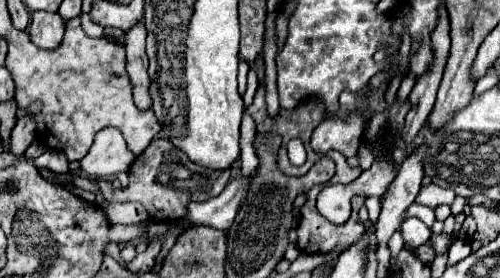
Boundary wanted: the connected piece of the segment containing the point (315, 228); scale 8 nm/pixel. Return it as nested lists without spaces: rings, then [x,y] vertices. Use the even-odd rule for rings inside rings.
[[[314,186],[306,196],[306,204],[300,208],[300,222],[298,222],[298,248],[304,254],[326,254],[334,250],[336,244],[342,244],[342,250],[352,246],[362,234],[364,224],[358,222],[356,214],[360,206],[364,204],[362,196],[352,198],[352,216],[346,224],[332,224],[326,218],[322,218],[316,210],[316,196],[322,190],[322,186]]]

